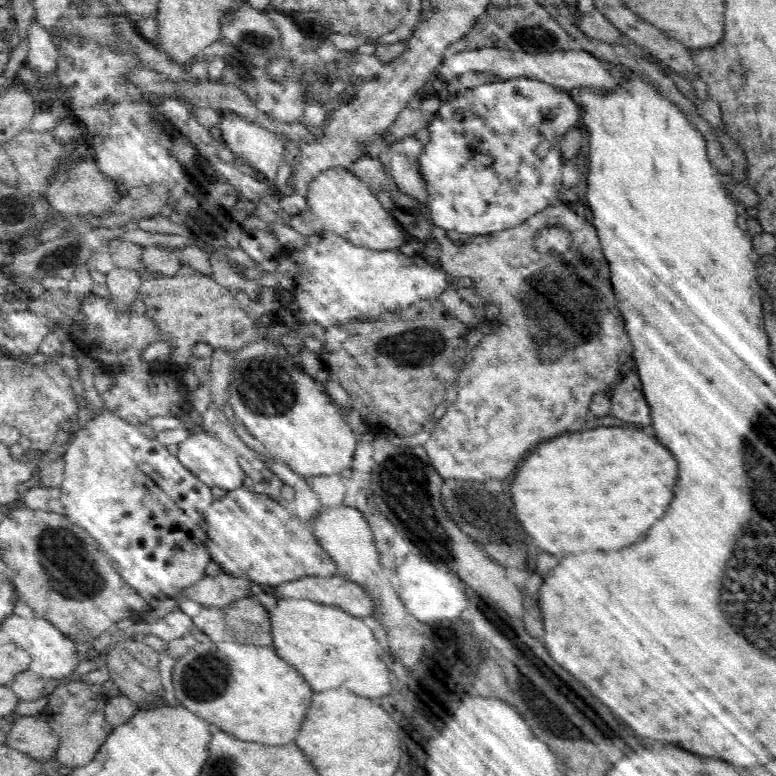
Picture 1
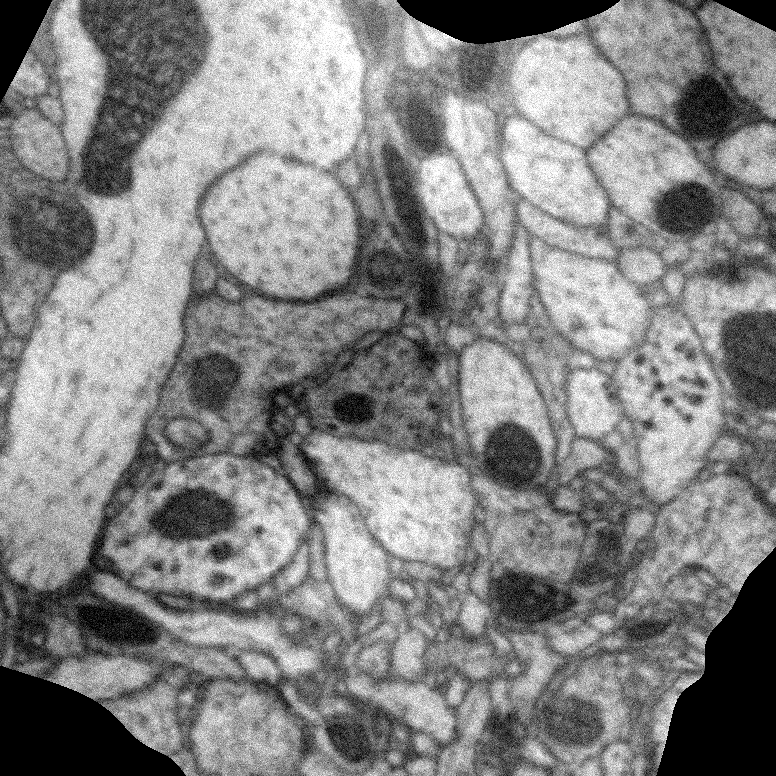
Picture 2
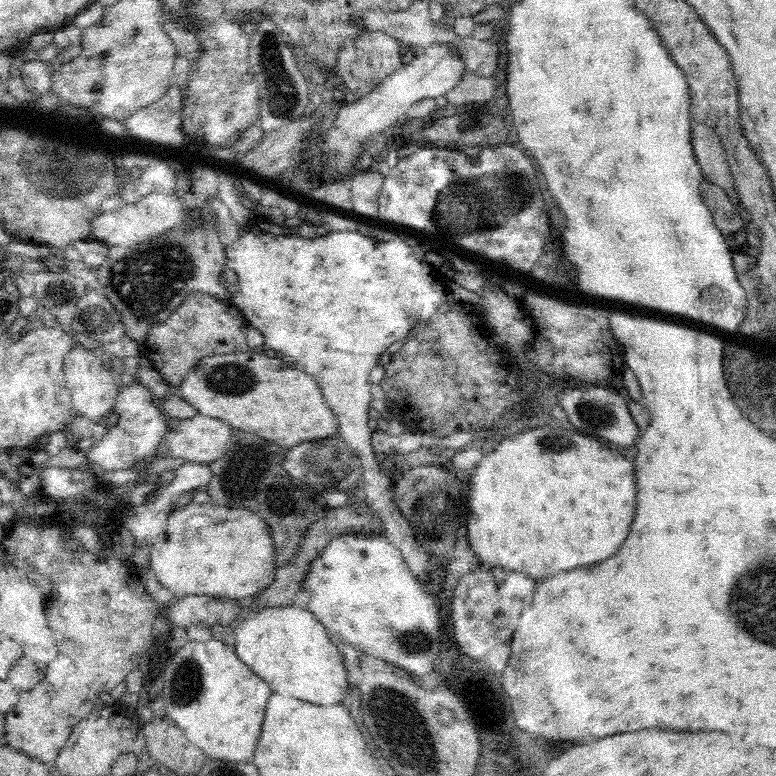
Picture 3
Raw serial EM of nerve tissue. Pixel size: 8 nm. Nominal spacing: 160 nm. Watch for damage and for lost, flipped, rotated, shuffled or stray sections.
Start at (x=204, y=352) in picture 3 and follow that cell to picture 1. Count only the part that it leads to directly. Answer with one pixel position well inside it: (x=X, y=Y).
(x=191, y=309)

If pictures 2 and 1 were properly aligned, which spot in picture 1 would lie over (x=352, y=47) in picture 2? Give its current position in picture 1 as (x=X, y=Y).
(x=565, y=682)

